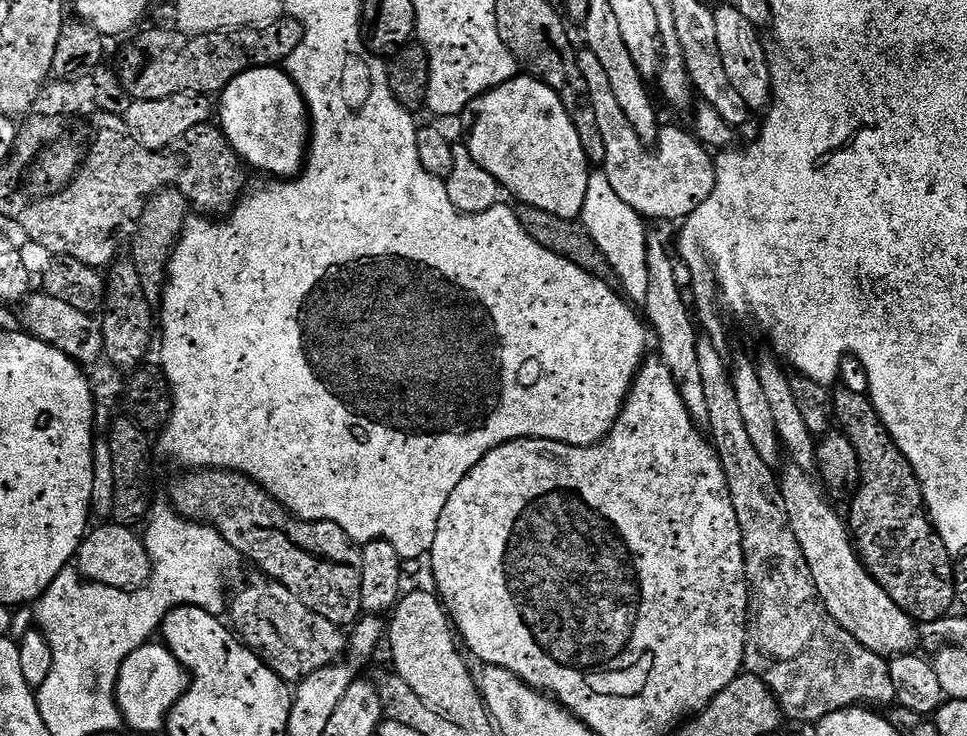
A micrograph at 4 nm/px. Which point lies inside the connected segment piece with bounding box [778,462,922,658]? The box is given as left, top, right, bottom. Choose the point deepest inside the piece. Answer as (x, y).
(856, 600)

